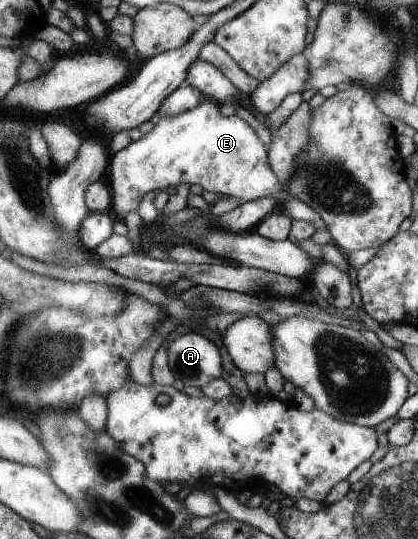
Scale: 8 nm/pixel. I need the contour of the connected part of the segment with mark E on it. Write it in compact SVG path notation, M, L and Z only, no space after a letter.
M205 97L189 111L177 115L163 116L154 125L153 131L143 135L140 140L133 140L129 146L111 155L106 182L111 190L111 211L123 219L129 211L136 211L141 199L149 191L177 187L180 183L201 186L202 189L223 196L233 196L248 202L257 198L272 197L280 204L284 200L294 199L290 193L283 191L282 183L269 163L266 145L245 120L237 115L221 115L220 105L216 100Z

